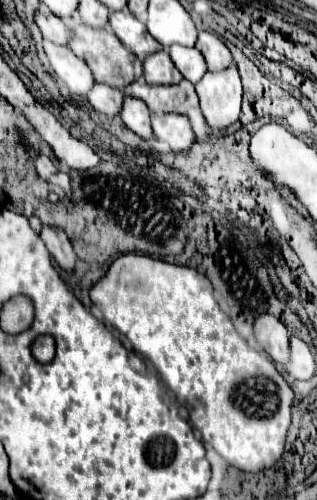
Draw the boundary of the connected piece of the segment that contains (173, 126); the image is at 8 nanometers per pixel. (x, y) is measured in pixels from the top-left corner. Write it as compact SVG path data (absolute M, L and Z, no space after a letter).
M155 114L153 132L157 140L165 142L173 152L187 152L195 144L191 122L181 114Z

